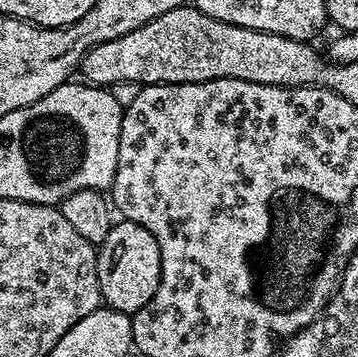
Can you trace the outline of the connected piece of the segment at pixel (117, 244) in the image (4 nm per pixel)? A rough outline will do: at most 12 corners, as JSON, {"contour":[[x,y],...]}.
{"contour":[[114,222],[97,247],[104,306],[143,309],[159,289],[159,241]]}

